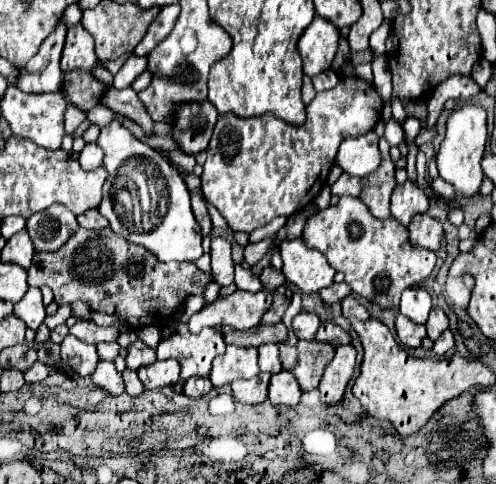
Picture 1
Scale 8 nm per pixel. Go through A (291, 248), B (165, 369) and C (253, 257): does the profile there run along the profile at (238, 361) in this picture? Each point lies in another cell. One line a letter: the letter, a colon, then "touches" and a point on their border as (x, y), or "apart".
A: apart
B: apart
C: apart

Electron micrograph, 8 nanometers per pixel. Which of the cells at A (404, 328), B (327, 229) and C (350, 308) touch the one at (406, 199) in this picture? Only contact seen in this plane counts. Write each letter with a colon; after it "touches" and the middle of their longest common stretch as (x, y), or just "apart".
A: apart
B: touches (399, 221)
C: apart

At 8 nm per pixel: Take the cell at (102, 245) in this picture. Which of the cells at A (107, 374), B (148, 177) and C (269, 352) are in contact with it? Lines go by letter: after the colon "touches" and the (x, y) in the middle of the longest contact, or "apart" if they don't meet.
A: apart
B: touches (147, 249)
C: apart

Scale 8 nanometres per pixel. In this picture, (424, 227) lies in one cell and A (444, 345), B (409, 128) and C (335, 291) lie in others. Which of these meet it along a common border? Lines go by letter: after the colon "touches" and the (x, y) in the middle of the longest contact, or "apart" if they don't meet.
A: apart
B: apart
C: apart

